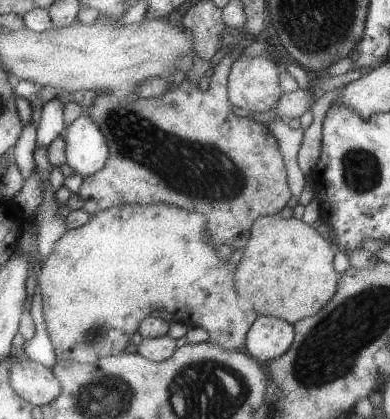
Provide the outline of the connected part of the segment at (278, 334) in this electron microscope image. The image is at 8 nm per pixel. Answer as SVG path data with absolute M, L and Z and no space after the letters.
M258 315L246 335L245 350L257 360L269 362L290 350L294 336L294 324L271 315Z

